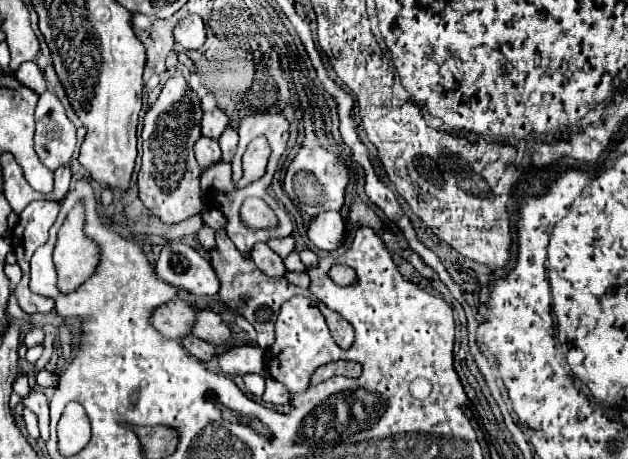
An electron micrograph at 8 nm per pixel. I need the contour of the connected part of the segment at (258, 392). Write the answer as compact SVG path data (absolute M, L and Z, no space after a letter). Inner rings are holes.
M245 375L243 383L245 383L247 391L251 391L255 397L261 397L265 391L265 379L261 375Z

